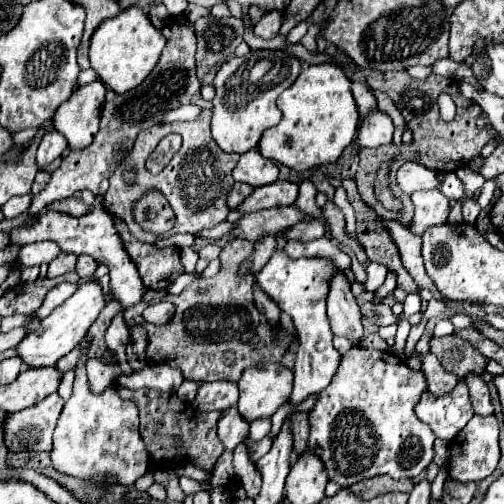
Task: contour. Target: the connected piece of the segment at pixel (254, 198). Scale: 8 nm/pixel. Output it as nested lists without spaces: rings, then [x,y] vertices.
[[[273,182],[261,188],[255,188],[245,202],[241,202],[235,210],[241,214],[265,210],[265,208],[275,208],[275,206],[291,206],[297,198],[297,186],[291,182]]]

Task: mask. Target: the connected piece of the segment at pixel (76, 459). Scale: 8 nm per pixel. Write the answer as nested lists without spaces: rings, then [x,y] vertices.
[[[77,366],[73,396],[65,402],[53,434],[53,468],[81,480],[131,486],[147,472],[147,456],[149,452],[139,436],[139,414],[135,402],[119,398],[113,386],[99,396],[93,394],[89,390],[85,366]]]

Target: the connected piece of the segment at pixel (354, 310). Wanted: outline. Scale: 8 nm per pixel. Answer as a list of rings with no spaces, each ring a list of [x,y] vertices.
[[[341,272],[331,278],[331,290],[327,296],[327,316],[331,330],[337,336],[347,338],[349,342],[359,342],[363,336],[361,312],[355,302],[355,296],[349,290],[347,280]]]

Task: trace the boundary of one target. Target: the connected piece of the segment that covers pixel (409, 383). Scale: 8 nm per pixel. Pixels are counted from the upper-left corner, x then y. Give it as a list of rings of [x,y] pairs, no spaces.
[[[351,348],[345,354],[341,354],[339,370],[335,372],[331,384],[323,392],[317,394],[317,402],[315,402],[315,406],[309,412],[309,440],[307,440],[307,448],[311,452],[315,452],[323,460],[323,464],[327,468],[327,474],[329,474],[329,480],[331,482],[337,482],[341,488],[345,488],[345,486],[351,486],[355,482],[361,482],[365,478],[373,478],[373,476],[379,476],[379,474],[389,474],[391,478],[397,478],[397,480],[399,478],[415,478],[415,476],[419,476],[427,468],[427,464],[433,460],[433,440],[435,440],[433,434],[431,434],[431,428],[427,424],[419,422],[419,418],[413,412],[415,404],[419,402],[419,398],[421,398],[421,394],[425,390],[427,390],[427,384],[425,384],[423,372],[421,370],[417,370],[417,372],[415,370],[409,370],[405,362],[401,362],[397,356],[393,356],[389,352],[365,350],[365,348]]]

